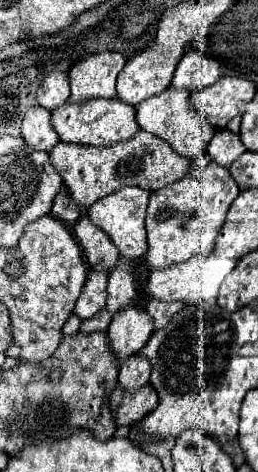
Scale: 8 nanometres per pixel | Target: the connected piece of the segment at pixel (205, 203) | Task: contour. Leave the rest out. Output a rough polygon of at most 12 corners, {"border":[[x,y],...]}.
{"border":[[210,161],[150,195],[148,269],[210,255],[240,189]]}

